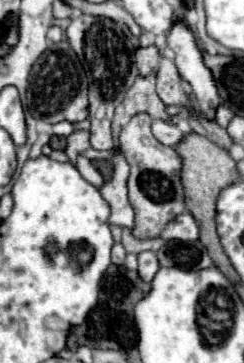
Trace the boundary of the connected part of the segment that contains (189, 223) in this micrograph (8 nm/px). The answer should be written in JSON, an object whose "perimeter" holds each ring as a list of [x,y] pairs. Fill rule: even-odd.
{"perimeter":[[[183,212],[181,216],[177,216],[175,220],[171,220],[167,224],[161,238],[165,238],[165,240],[181,240],[181,242],[195,242],[199,238],[199,224],[189,212]]]}

